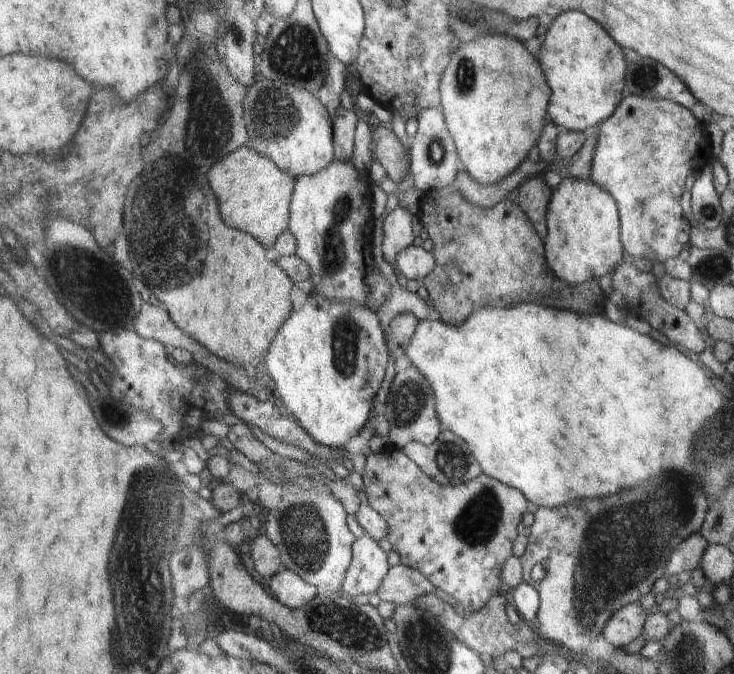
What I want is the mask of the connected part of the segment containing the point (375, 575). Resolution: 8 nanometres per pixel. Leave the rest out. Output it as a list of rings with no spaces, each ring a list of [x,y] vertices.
[[[366,534],[353,542],[352,549],[353,558],[342,592],[352,598],[362,594],[370,596],[381,588],[388,576],[386,552]]]

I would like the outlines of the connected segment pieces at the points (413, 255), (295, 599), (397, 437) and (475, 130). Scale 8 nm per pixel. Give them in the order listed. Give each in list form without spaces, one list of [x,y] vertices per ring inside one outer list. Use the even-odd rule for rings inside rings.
[[[419,245],[409,246],[408,249],[401,250],[396,260],[396,267],[408,280],[419,282],[432,272],[435,265],[436,260],[432,252],[426,251]]]
[[[282,569],[266,584],[272,596],[291,609],[304,608],[317,596],[317,588],[291,570]]]
[[[408,360],[398,361],[397,373],[390,384],[386,396],[385,417],[394,422],[394,430],[389,430],[388,442],[400,449],[413,442],[432,445],[440,434],[440,420],[434,412],[434,392],[428,380],[419,371],[417,366],[411,365]]]
[[[486,36],[458,48],[454,66],[450,66],[450,74],[446,70],[441,84],[443,117],[454,138],[461,168],[483,185],[496,184],[510,176],[510,172],[514,172],[514,168],[528,156],[544,126],[550,88],[538,62],[522,44],[506,40],[504,36]],[[500,54],[510,58],[514,76],[512,90],[518,88],[522,92],[510,92],[510,86],[504,88]]]

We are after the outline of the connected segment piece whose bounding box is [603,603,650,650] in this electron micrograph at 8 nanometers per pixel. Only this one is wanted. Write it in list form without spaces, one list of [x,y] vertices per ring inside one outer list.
[[[640,603],[626,605],[624,608],[618,609],[606,625],[604,638],[617,650],[630,644],[641,635],[649,612],[644,610]]]

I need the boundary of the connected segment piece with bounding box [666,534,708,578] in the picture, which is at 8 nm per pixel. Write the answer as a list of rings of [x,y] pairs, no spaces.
[[[700,534],[692,535],[682,542],[682,545],[669,560],[666,568],[666,578],[672,574],[686,576],[698,567],[699,560],[708,547],[707,540]]]

